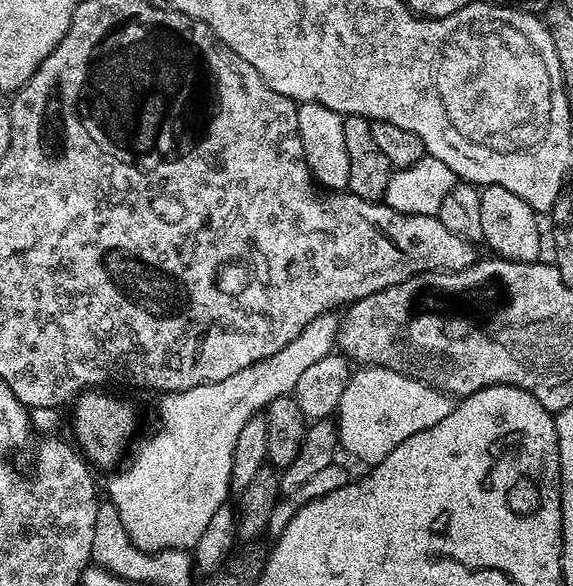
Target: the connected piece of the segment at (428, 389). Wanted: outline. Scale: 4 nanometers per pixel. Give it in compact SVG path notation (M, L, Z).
M368 365L354 370L345 387L345 395L341 395L341 403L337 410L337 428L339 431L339 444L342 452L364 461L364 466L370 467L381 463L397 443L405 443L409 435L417 431L425 431L425 427L433 427L433 423L441 423L445 415L449 415L452 398L432 385L426 385L424 381L418 381L412 377L401 375L398 368L381 367L380 365Z

